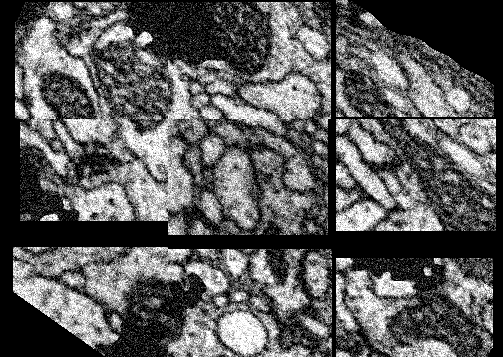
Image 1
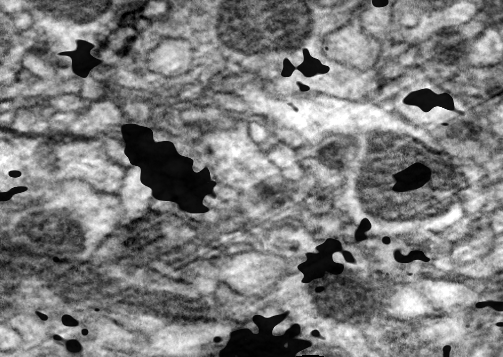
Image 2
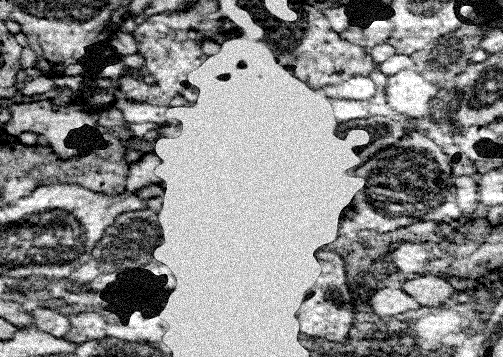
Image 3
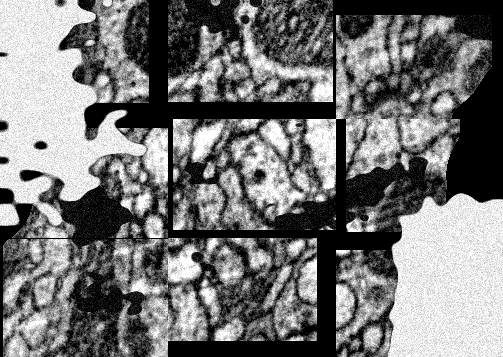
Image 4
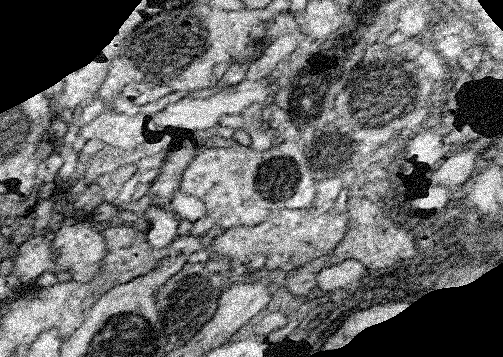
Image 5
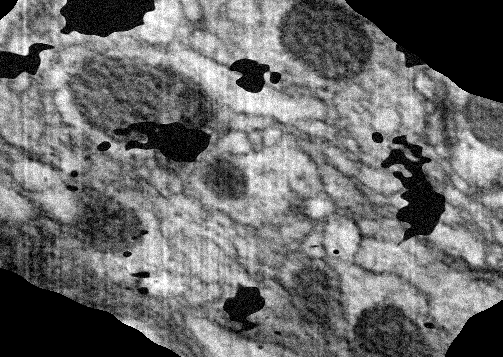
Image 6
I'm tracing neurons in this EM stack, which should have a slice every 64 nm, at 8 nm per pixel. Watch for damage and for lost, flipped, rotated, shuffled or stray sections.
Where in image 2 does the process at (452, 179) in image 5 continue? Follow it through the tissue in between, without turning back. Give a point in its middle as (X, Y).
(445, 295)

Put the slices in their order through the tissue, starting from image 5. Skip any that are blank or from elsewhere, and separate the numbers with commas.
5, 3, 6, 2, 4, 1

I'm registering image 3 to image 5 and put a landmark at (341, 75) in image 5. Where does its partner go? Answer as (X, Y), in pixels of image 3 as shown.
(384, 147)

